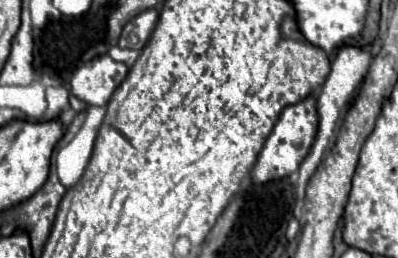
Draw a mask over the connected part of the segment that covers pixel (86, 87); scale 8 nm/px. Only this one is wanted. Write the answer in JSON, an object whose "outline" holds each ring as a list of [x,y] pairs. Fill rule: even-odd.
{"outline":[[[110,55],[94,57],[78,67],[70,79],[70,93],[86,105],[102,107],[110,101],[116,87],[126,79],[128,67]]]}

